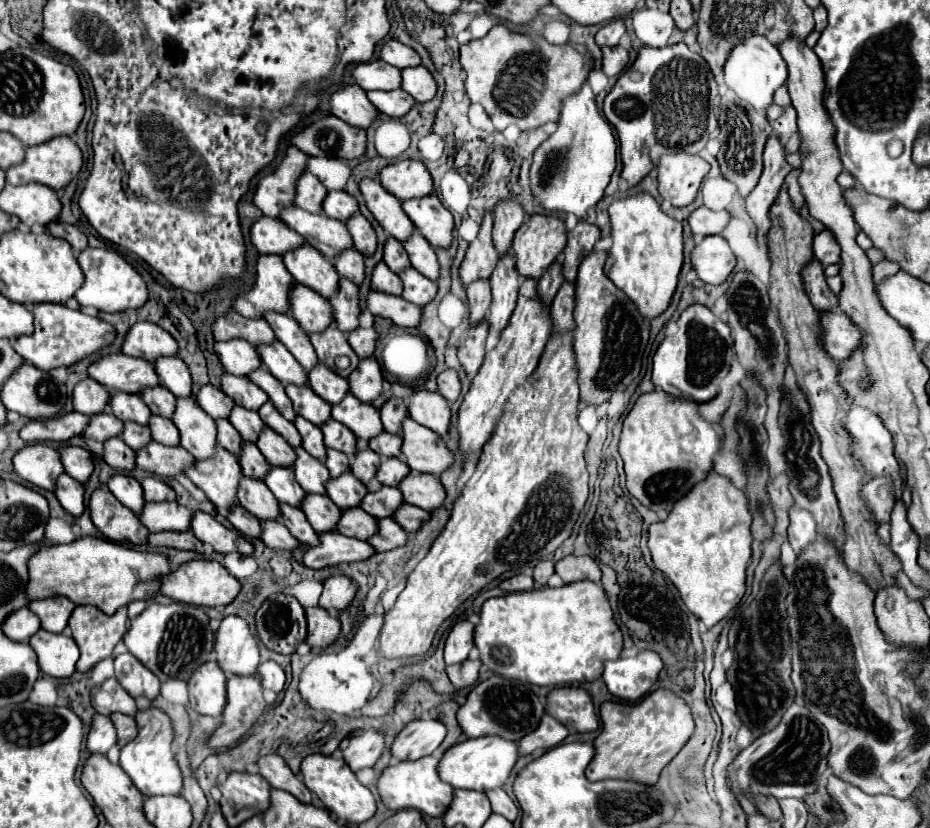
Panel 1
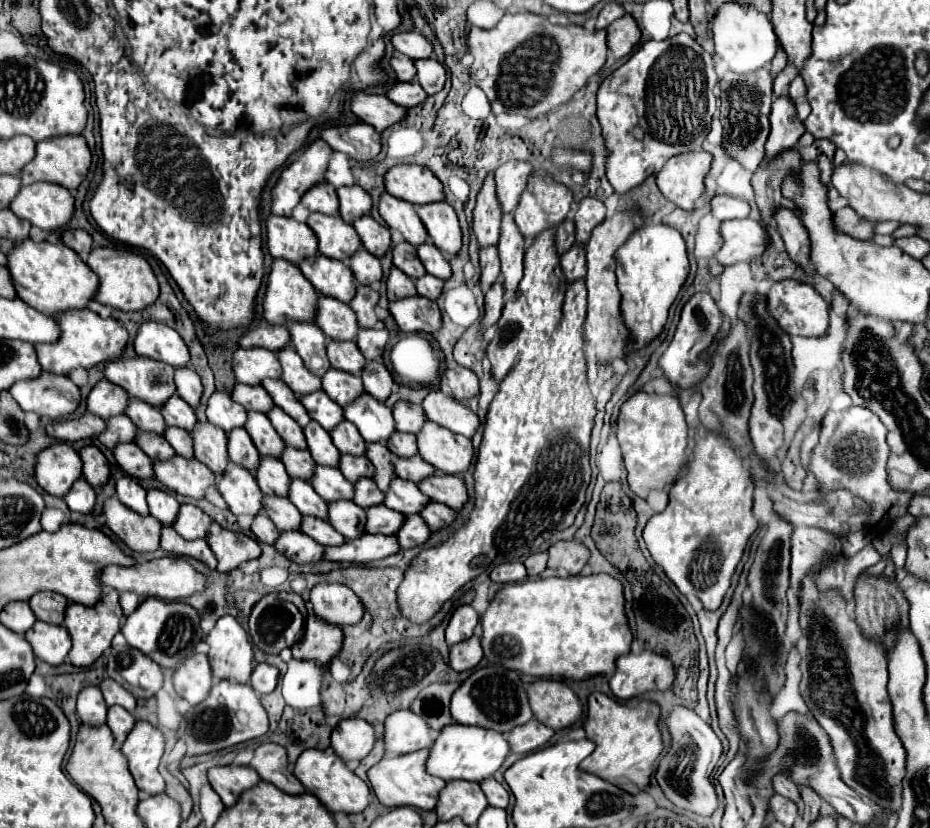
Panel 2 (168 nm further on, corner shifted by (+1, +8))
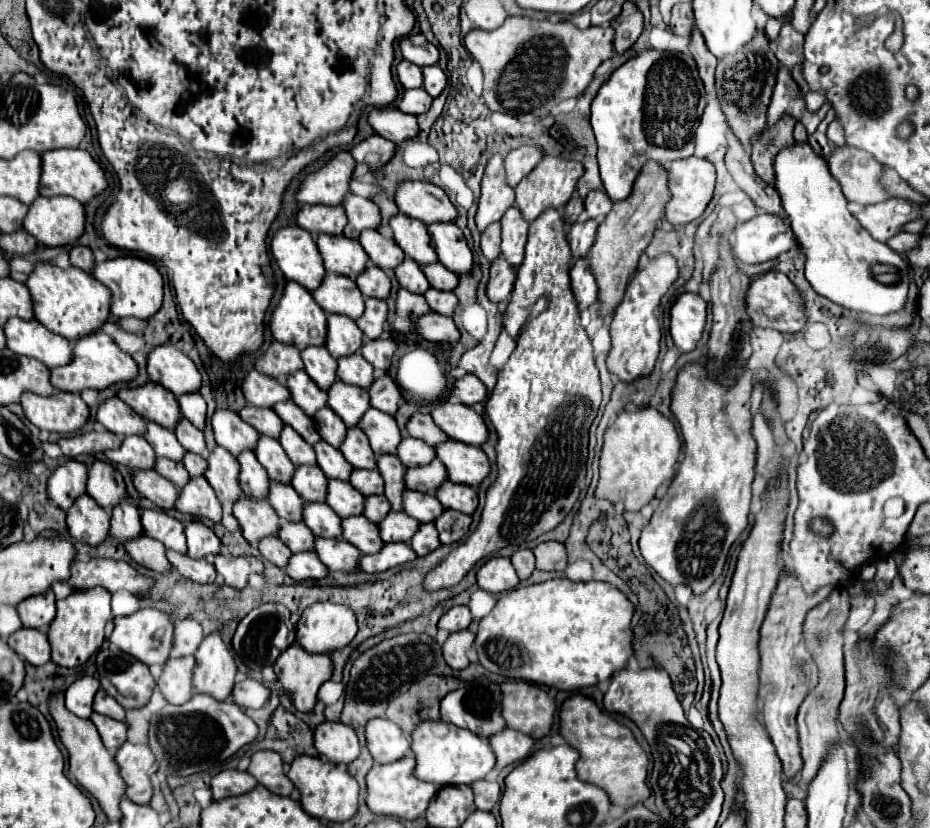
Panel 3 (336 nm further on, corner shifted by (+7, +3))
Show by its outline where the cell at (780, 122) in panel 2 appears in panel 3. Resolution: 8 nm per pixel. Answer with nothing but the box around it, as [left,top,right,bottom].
[767,66,831,135]

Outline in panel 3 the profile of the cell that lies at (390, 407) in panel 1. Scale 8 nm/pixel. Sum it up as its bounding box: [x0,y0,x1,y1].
[407,414,449,446]

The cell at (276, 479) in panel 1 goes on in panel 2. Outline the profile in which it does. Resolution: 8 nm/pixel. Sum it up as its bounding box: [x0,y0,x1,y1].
[289,479,327,519]

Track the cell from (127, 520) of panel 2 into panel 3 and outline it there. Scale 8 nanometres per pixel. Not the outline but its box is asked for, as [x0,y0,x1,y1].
[125,536,173,574]

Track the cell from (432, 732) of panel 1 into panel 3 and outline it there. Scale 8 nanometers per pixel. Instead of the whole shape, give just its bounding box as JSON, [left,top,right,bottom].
[365,718,411,764]

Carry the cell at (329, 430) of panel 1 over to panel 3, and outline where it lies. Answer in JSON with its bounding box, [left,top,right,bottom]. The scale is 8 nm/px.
[339,428,377,470]

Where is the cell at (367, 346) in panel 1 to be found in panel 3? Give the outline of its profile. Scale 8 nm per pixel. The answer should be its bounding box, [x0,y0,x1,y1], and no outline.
[361,338,397,370]

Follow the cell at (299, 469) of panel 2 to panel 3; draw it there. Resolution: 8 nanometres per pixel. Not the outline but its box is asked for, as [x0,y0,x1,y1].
[293,466,327,502]

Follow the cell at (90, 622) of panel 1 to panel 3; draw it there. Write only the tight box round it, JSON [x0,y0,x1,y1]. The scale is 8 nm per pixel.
[47,586,113,666]

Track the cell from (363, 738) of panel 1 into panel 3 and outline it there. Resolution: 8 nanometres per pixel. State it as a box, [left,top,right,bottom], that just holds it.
[315,722,359,764]

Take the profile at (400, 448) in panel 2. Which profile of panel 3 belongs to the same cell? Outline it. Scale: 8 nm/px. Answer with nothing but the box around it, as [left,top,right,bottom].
[397,438,435,468]

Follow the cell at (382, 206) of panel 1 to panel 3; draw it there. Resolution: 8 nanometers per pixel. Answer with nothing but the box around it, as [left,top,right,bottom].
[391,214,437,266]

